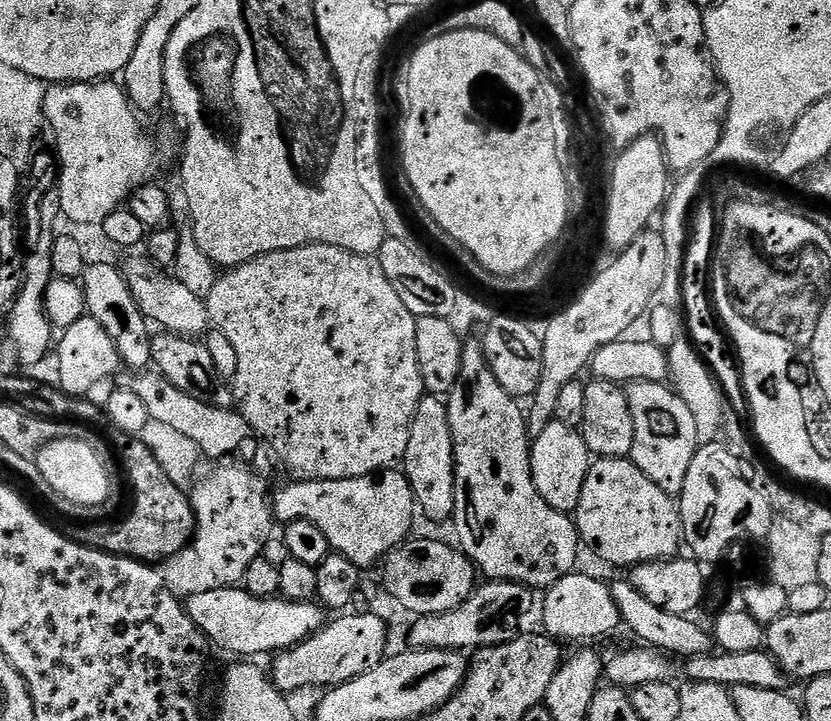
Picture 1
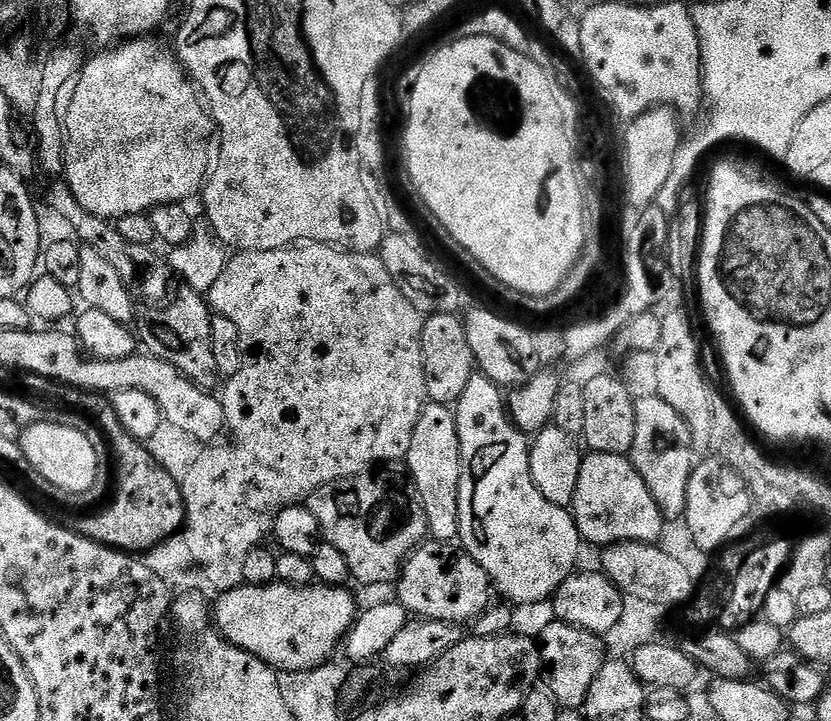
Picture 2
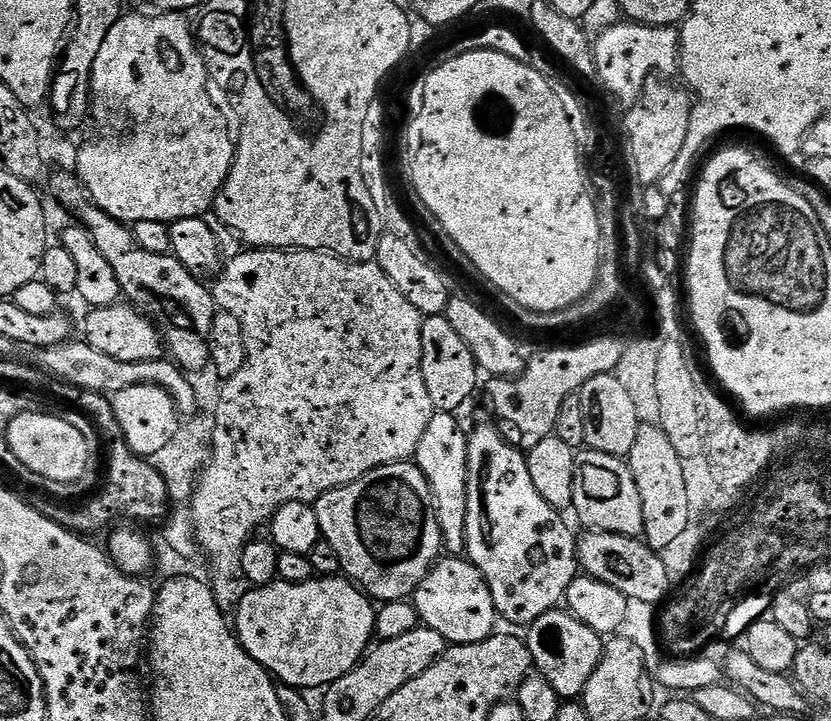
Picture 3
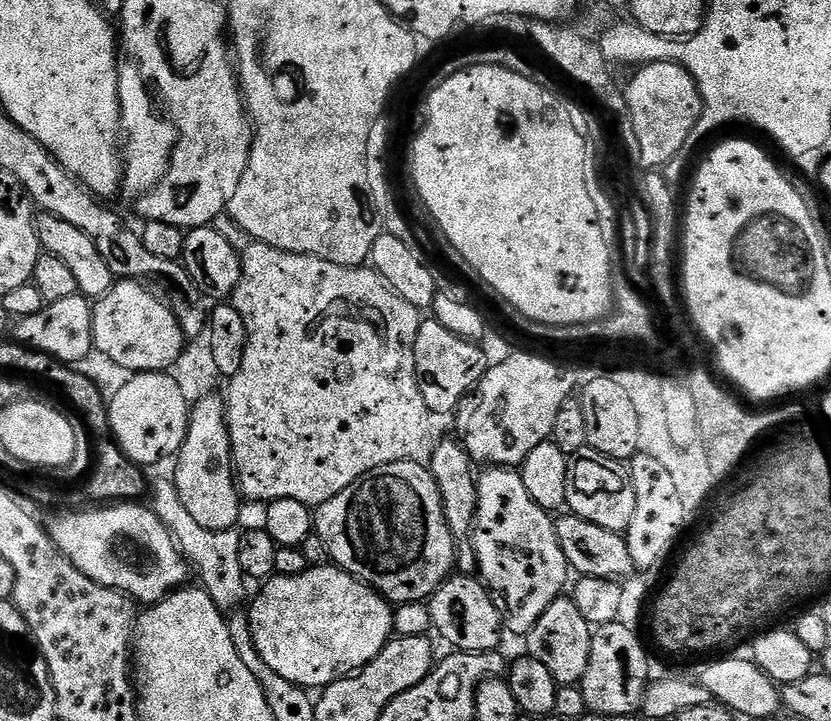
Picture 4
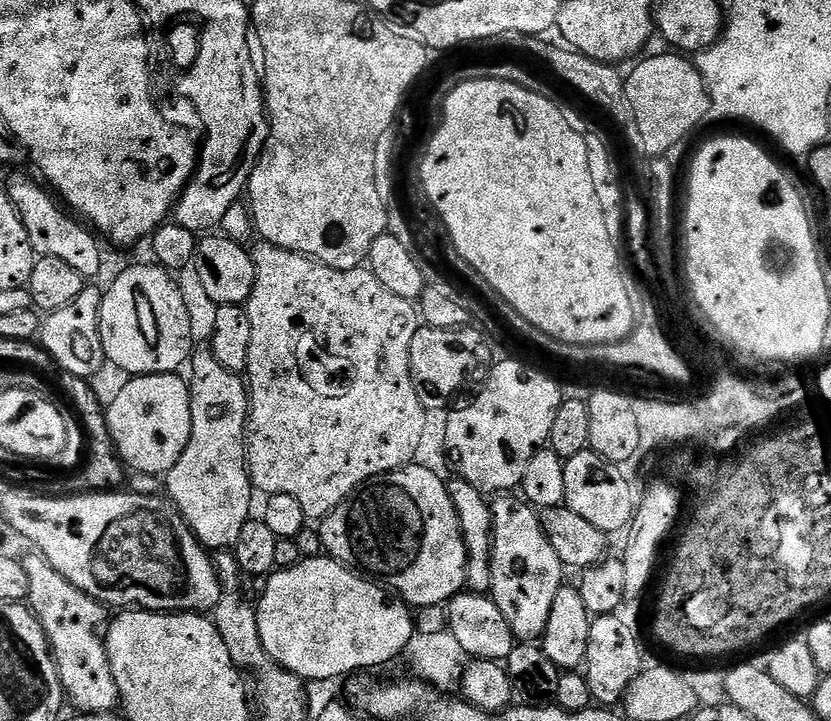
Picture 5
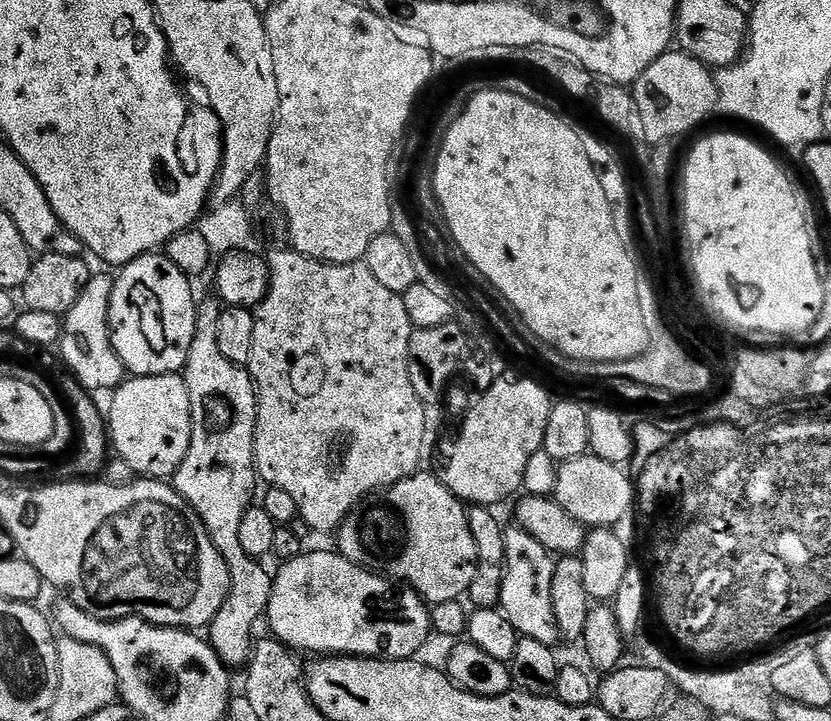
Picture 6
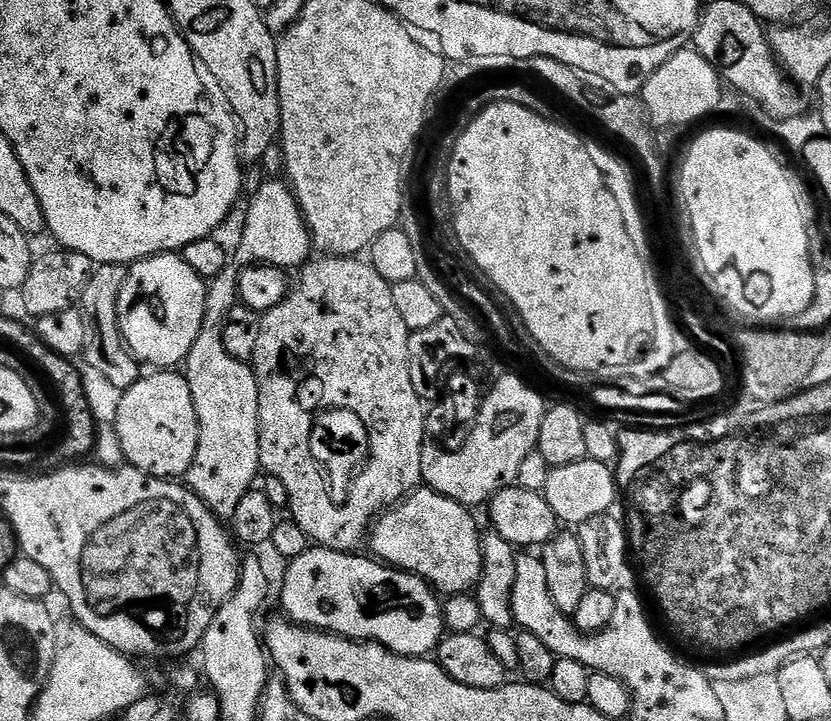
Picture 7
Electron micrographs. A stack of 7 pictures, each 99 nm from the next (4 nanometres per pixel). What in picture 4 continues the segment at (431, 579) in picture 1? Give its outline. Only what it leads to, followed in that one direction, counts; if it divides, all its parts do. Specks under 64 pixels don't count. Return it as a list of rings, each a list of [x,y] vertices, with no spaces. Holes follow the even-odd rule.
[[[453,574],[445,580],[444,585],[440,587],[435,594],[430,598],[430,611],[432,613],[432,627],[438,633],[440,631],[440,636],[448,644],[453,644],[453,649],[462,652],[495,652],[501,646],[500,644],[500,632],[502,633],[502,621],[500,618],[500,611],[497,610],[495,602],[492,601],[492,593],[488,591],[487,587],[479,579],[473,578],[468,574]]]

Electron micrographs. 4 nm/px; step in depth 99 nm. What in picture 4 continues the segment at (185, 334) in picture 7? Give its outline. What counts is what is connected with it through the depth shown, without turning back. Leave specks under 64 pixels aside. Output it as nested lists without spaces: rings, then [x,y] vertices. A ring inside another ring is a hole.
[[[120,280],[119,282],[113,283],[112,288],[105,296],[99,297],[95,301],[92,310],[92,342],[97,353],[101,352],[106,359],[113,360],[120,368],[125,368],[125,373],[135,374],[137,372],[168,372],[179,356],[182,355],[186,345],[186,337],[184,331],[180,328],[180,323],[176,321],[174,314],[165,306],[164,301],[159,300],[143,283],[135,280]]]

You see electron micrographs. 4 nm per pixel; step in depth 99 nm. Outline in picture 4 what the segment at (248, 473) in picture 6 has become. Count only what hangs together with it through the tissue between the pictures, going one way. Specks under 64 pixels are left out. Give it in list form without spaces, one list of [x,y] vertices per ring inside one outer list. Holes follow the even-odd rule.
[[[216,394],[202,398],[191,407],[188,433],[175,457],[176,488],[186,511],[208,531],[226,532],[235,529],[240,520],[242,497],[232,466],[232,443],[228,433],[228,410]]]

